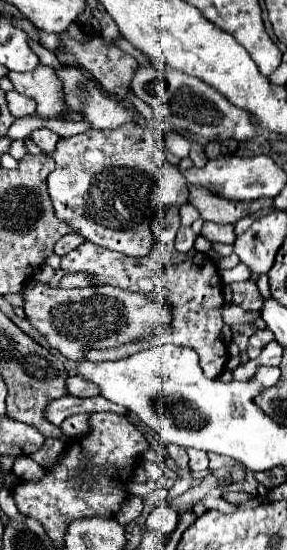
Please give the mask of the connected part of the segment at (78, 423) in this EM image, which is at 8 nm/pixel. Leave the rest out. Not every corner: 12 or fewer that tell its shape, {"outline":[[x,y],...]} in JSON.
{"outline":[[88,415],[68,417],[60,425],[66,437],[80,437],[88,431]]}

